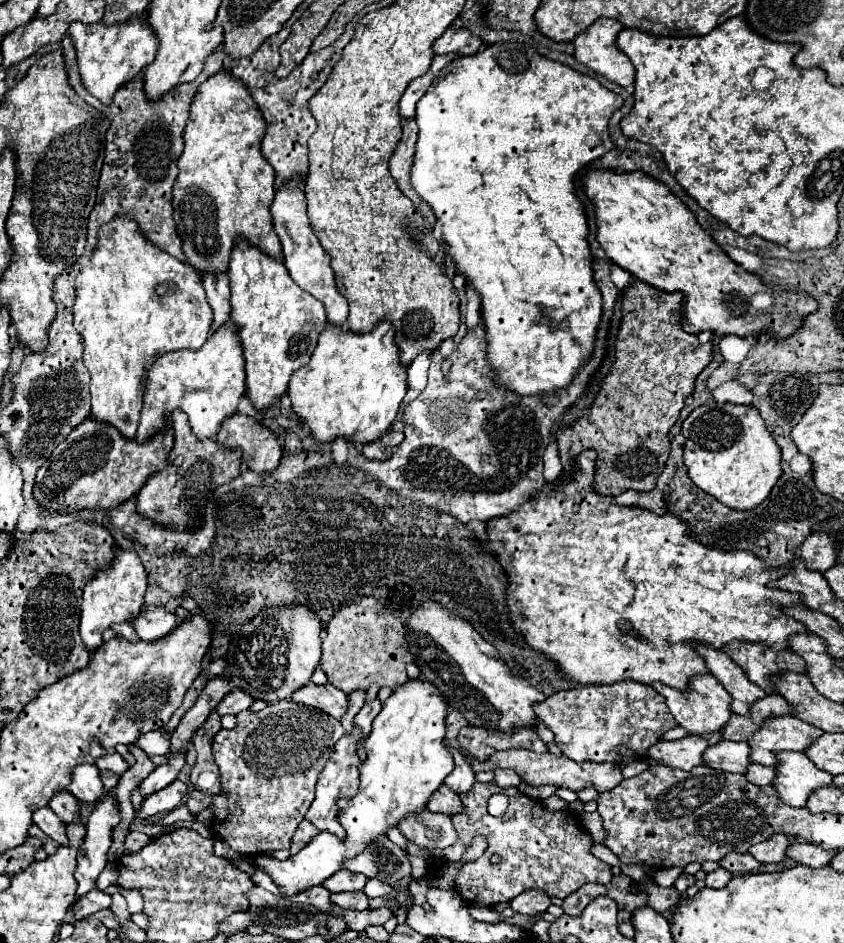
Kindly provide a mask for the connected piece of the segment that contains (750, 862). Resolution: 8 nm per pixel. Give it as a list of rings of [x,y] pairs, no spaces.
[[[728,853],[724,859],[718,861],[718,865],[728,869],[730,873],[750,873],[760,867],[760,863],[748,853]]]

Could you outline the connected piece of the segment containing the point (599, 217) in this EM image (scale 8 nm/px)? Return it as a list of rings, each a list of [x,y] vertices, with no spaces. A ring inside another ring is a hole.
[[[606,169],[588,171],[582,177],[586,197],[594,203],[596,215],[596,241],[604,253],[628,271],[660,291],[684,293],[684,319],[682,325],[688,333],[712,331],[716,335],[748,337],[754,331],[764,331],[768,337],[792,335],[804,315],[816,311],[816,301],[806,293],[786,293],[770,289],[760,283],[758,275],[744,271],[732,263],[720,245],[692,219],[682,201],[664,187],[664,183],[644,173],[614,173]],[[604,191],[608,195],[604,197]],[[772,291],[774,303],[760,311],[750,305],[752,295]]]

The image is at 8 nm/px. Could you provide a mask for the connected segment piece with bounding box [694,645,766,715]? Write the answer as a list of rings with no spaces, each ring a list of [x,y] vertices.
[[[696,645],[694,647],[698,651],[698,655],[706,661],[708,671],[722,683],[722,687],[730,693],[732,697],[732,711],[738,715],[746,715],[748,707],[764,697],[764,689],[760,689],[758,685],[754,685],[752,681],[748,681],[748,677],[744,675],[744,671],[740,671],[740,667],[736,667],[736,663],[732,663],[732,659],[728,659],[728,655],[724,655],[718,649],[712,649],[708,645]]]

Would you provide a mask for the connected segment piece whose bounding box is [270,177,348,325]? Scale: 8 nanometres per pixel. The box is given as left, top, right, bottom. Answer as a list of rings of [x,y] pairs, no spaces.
[[[300,177],[290,179],[290,183],[284,181],[276,189],[276,197],[274,197],[274,203],[270,209],[272,217],[274,217],[276,235],[280,237],[280,243],[282,243],[284,265],[290,271],[290,277],[294,279],[296,285],[300,285],[304,291],[308,291],[310,295],[314,295],[318,301],[324,303],[328,321],[334,325],[342,325],[348,317],[348,303],[346,303],[346,297],[336,287],[334,271],[330,267],[330,255],[322,249],[318,237],[314,235],[314,231],[310,227],[310,219],[306,215],[306,197],[304,197],[304,191],[298,187],[300,183],[302,183]]]

